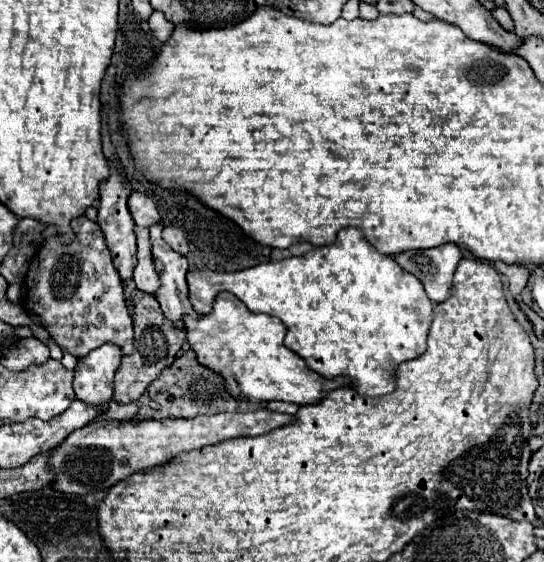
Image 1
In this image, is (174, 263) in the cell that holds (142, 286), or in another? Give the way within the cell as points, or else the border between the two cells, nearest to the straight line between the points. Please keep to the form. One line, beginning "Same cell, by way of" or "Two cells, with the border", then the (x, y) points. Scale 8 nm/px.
Two cells, with the border (156, 296), (157, 292), (161, 289), (162, 286), (159, 275)

